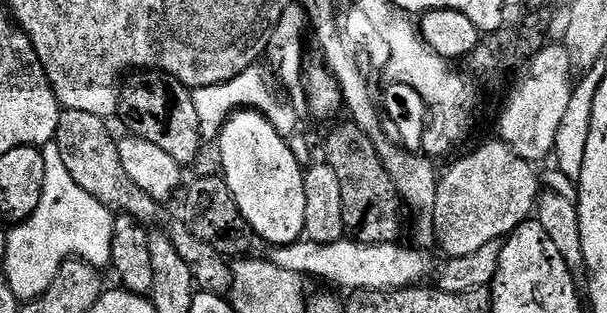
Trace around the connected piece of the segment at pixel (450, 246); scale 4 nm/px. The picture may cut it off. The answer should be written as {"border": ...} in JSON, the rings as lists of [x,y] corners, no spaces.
{"border":[[[500,140],[489,142],[461,158],[449,171],[440,175],[435,196],[435,232],[437,246],[445,249],[450,259],[469,257],[491,241],[502,241],[534,213],[538,197],[537,174],[534,163],[520,158],[511,147]]]}

